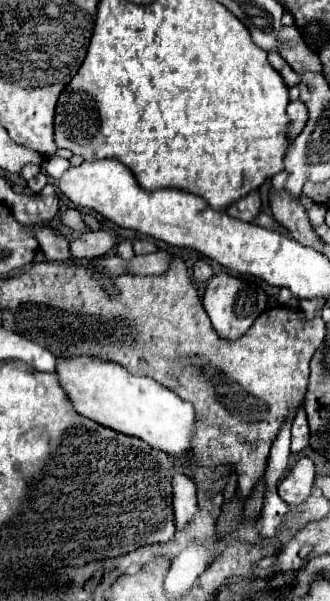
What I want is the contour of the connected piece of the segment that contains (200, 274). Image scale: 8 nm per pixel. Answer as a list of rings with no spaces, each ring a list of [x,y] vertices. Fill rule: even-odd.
[[[198,259],[198,261],[194,263],[194,279],[196,279],[196,281],[204,283],[204,281],[208,281],[212,275],[214,275],[214,273],[212,273],[212,267],[210,267],[204,259]]]

